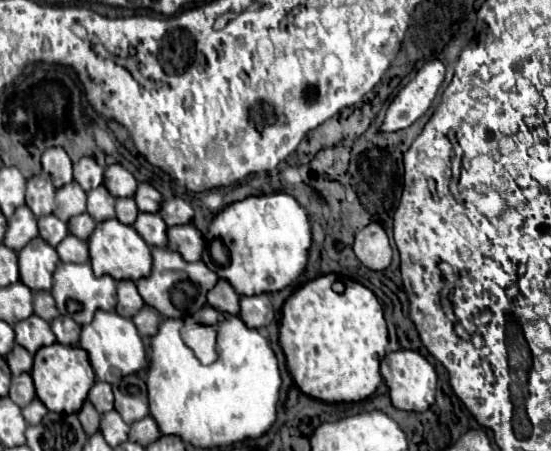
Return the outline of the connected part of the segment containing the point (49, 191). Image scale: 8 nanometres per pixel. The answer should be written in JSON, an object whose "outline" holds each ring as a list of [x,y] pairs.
{"outline":[[[41,171],[27,179],[27,205],[35,217],[55,211],[55,187],[47,173]]]}

